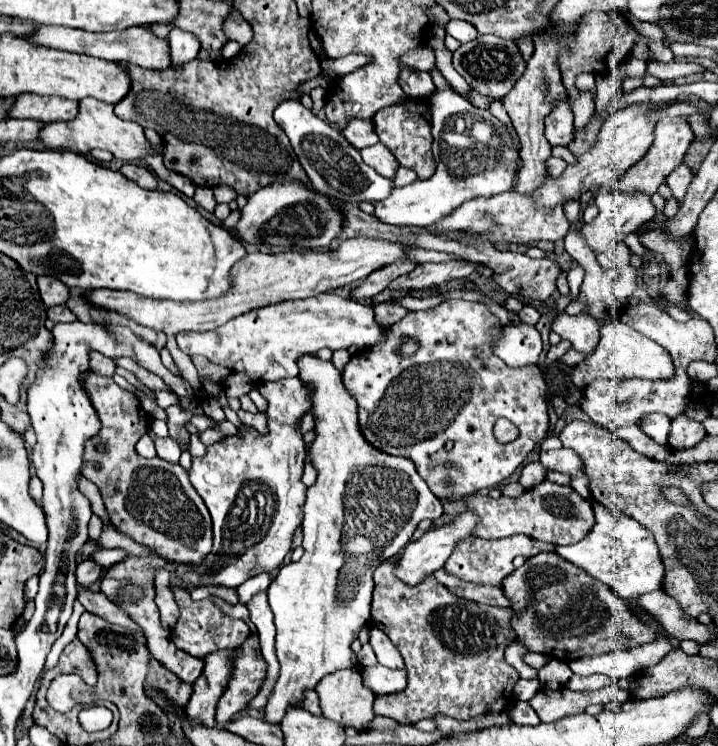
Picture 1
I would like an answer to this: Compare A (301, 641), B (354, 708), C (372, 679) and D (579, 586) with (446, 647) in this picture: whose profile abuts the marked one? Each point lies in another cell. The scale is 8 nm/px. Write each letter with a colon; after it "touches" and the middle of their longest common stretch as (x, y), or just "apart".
A: touches (372, 589)
B: touches (372, 705)
C: touches (396, 691)
D: touches (509, 623)

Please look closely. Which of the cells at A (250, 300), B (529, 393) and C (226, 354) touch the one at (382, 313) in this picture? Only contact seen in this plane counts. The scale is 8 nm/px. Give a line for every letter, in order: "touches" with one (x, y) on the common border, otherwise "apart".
A: apart
B: touches (401, 319)
C: touches (375, 319)

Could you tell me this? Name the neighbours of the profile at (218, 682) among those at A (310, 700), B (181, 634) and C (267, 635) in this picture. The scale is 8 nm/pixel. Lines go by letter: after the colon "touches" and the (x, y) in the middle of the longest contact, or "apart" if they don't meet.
A: apart
B: touches (219, 650)
C: apart

